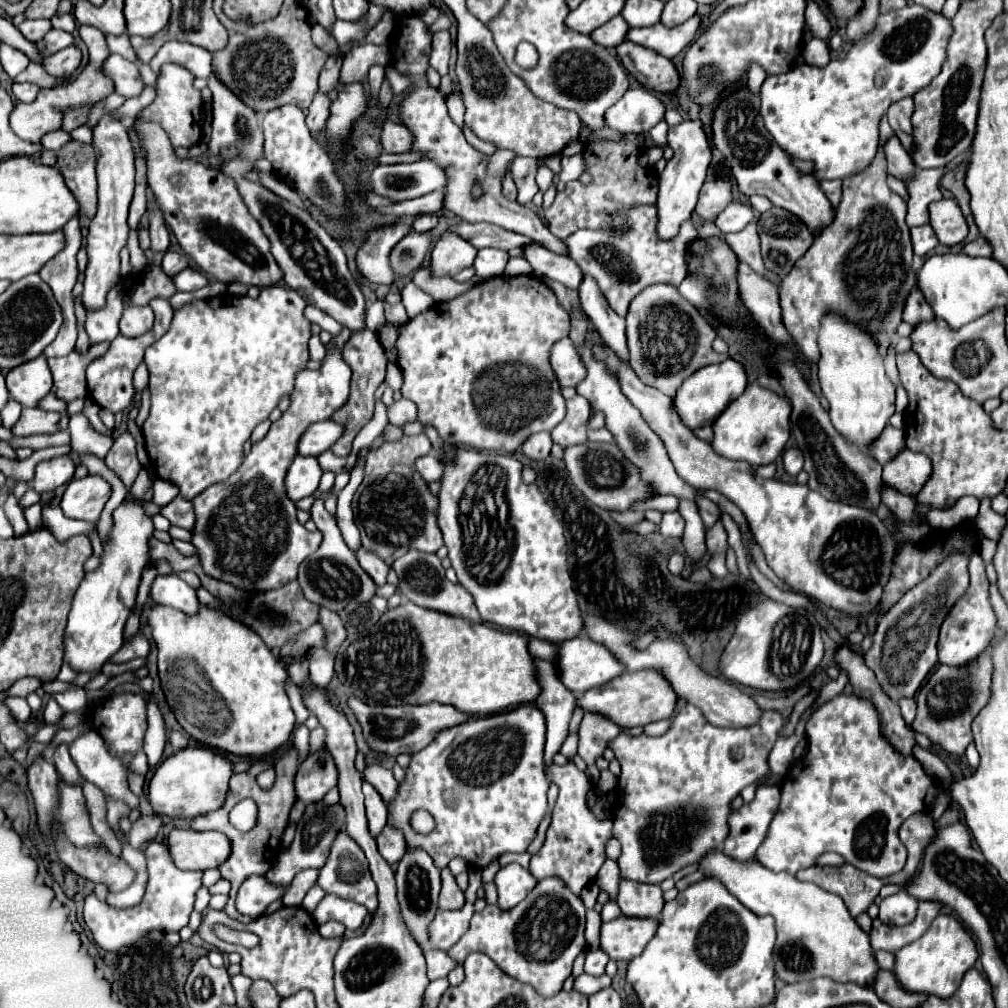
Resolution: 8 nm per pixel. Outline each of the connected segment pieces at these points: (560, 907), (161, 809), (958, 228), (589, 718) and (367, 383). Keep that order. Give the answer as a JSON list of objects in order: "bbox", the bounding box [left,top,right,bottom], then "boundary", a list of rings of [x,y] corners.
[{"bbox":[447,878,587,996],"boundary":[[[545,878],[537,882],[525,902],[519,902],[511,910],[485,906],[481,912],[475,912],[469,930],[447,954],[463,964],[471,952],[483,952],[509,976],[531,984],[543,996],[553,996],[563,988],[567,976],[571,976],[577,954],[587,946],[583,932],[585,906],[581,898],[567,890],[559,878]]]},{"bbox":[149,746,233,818],"boundary":[[[185,746],[173,752],[155,772],[149,784],[149,802],[157,814],[171,818],[189,818],[209,814],[221,808],[225,794],[229,794],[229,780],[233,776],[233,762],[223,752],[209,746]]]},{"bbox":[929,200,969,246],"boundary":[[[955,200],[933,202],[929,206],[929,212],[931,212],[931,226],[935,228],[937,238],[943,246],[961,244],[967,238],[969,228],[967,228],[965,216],[961,214],[961,208]]]},{"bbox":[579,712,621,766],"boundary":[[[585,712],[579,726],[579,756],[587,766],[595,764],[595,758],[601,756],[599,750],[607,748],[607,742],[613,740],[621,728],[599,712]]]},{"bbox":[331,330,387,456],"boundary":[[[361,330],[357,334],[353,334],[347,342],[345,342],[345,348],[343,348],[343,356],[345,356],[345,362],[351,366],[353,370],[353,378],[351,378],[351,398],[349,402],[337,410],[331,420],[335,422],[341,422],[345,426],[345,434],[343,438],[331,448],[333,454],[337,456],[347,456],[351,452],[351,446],[353,446],[353,438],[357,436],[357,432],[373,418],[373,408],[375,408],[375,390],[379,388],[379,384],[385,380],[385,366],[387,366],[387,358],[385,358],[385,352],[383,352],[383,346],[379,342],[379,336],[371,330]]]}]

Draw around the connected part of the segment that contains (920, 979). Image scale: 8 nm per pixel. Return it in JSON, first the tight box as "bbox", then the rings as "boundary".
{"bbox":[893,914,977,998],"boundary":[[[941,914],[933,920],[927,934],[895,952],[893,974],[897,974],[897,982],[901,982],[901,988],[909,990],[909,994],[933,994],[939,998],[949,998],[961,984],[963,974],[973,968],[977,956],[977,944],[971,934],[953,916]]]}

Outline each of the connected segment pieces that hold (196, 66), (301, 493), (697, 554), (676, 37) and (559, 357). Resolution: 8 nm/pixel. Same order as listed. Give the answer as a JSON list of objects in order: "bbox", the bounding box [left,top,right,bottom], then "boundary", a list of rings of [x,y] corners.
[{"bbox":[151,40,211,78],"boundary":[[[169,40],[161,46],[157,56],[151,60],[151,68],[159,72],[159,68],[165,62],[177,62],[185,66],[193,76],[197,78],[209,78],[211,74],[211,52],[207,52],[201,46],[193,46],[189,42],[179,42],[179,40]]]},{"bbox":[285,456,323,502],"boundary":[[[297,456],[285,478],[289,498],[297,502],[305,496],[311,496],[317,490],[321,476],[323,470],[317,462],[317,456]]]},{"bbox":[679,500,705,562],"boundary":[[[679,500],[679,514],[685,518],[685,534],[683,534],[683,546],[685,554],[691,562],[697,562],[705,554],[705,526],[701,522],[701,516],[697,512],[697,506],[689,500]]]},{"bbox":[627,16,701,58],"boundary":[[[693,16],[691,20],[675,28],[665,28],[663,24],[655,24],[649,28],[637,28],[637,30],[631,28],[627,34],[627,40],[631,40],[633,44],[651,48],[665,58],[673,58],[693,40],[699,22],[701,18]]]},{"bbox":[551,338,585,388],"boundary":[[[563,338],[553,346],[551,366],[563,388],[577,386],[577,382],[585,380],[585,364],[579,360],[579,352],[569,338]]]}]

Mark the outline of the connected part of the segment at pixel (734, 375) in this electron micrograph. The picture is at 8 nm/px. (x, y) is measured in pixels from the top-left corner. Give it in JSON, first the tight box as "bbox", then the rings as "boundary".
{"bbox":[673,358,747,430],"boundary":[[[727,358],[721,364],[711,364],[711,366],[697,370],[695,374],[691,374],[677,390],[677,398],[673,400],[673,406],[679,412],[685,426],[693,430],[693,428],[711,424],[721,414],[721,410],[725,410],[725,406],[729,406],[729,402],[733,398],[737,398],[745,392],[745,386],[747,386],[745,366],[733,358]]]}

